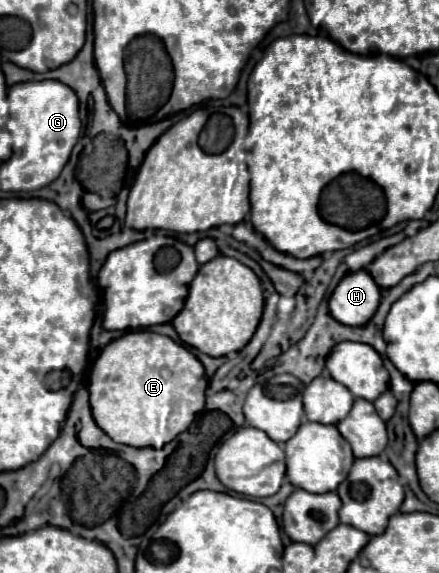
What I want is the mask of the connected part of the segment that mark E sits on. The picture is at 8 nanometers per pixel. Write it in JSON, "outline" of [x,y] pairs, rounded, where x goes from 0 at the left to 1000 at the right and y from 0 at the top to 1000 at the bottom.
{"outline":[[[292,578],[251,595],[205,647],[205,710],[219,742],[264,773],[369,784],[465,714],[474,658],[465,637],[378,585]]]}

